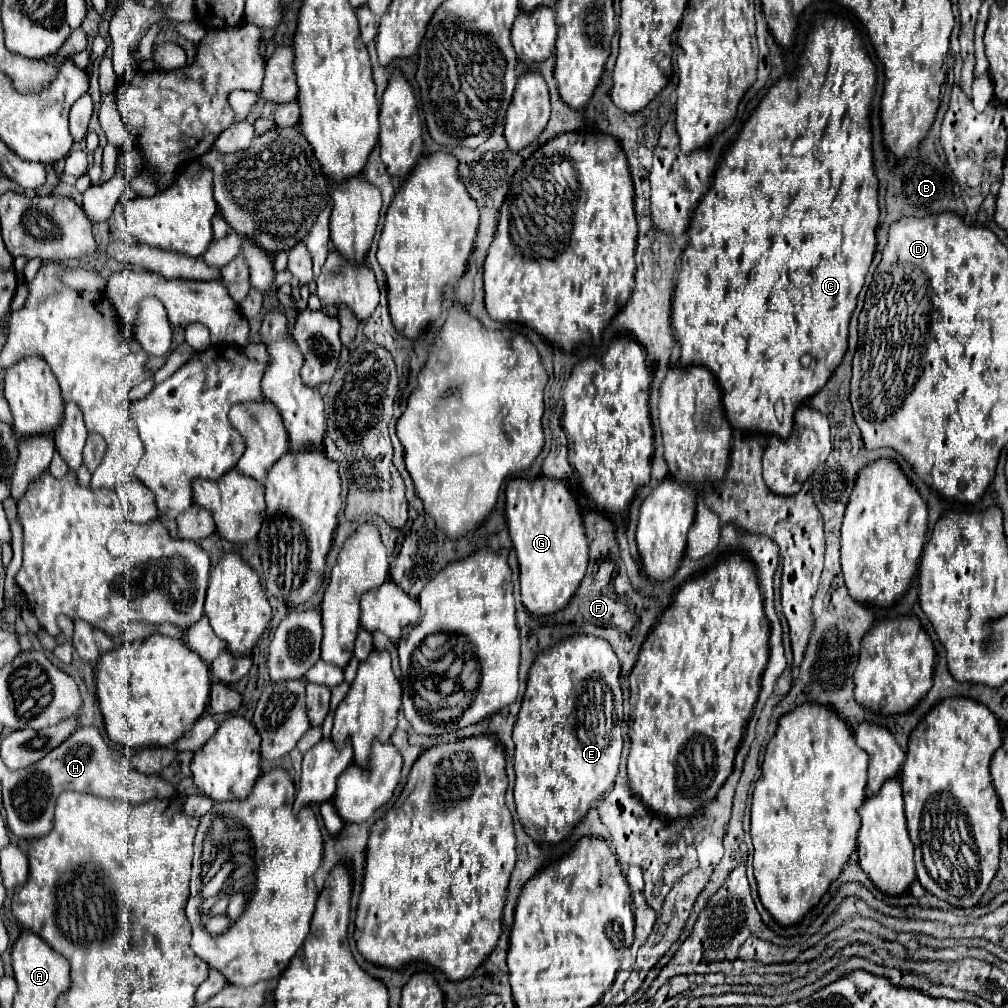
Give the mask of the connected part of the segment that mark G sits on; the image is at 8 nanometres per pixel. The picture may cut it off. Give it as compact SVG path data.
M557 478L509 482L505 490L505 518L519 560L523 606L533 616L559 612L579 588L589 562L589 542L575 496Z

